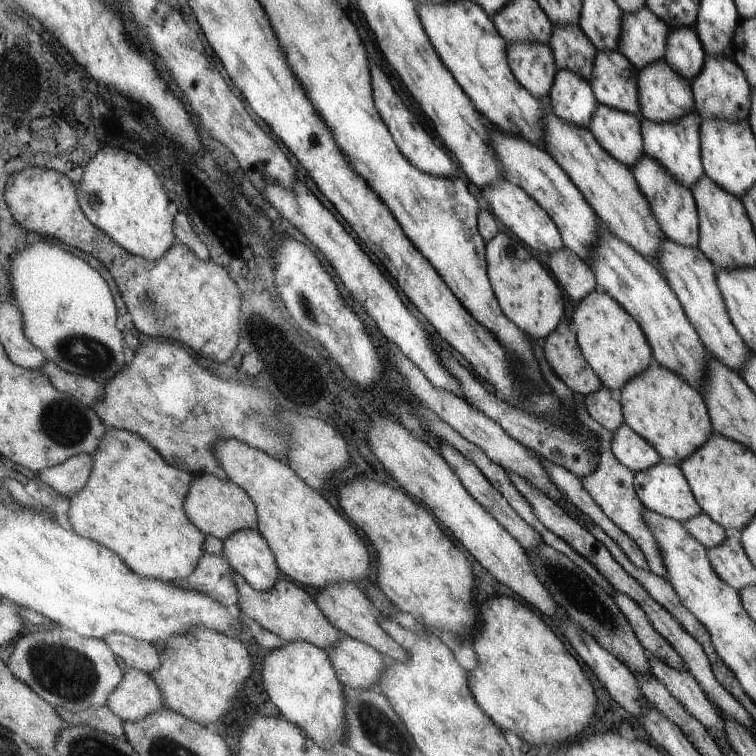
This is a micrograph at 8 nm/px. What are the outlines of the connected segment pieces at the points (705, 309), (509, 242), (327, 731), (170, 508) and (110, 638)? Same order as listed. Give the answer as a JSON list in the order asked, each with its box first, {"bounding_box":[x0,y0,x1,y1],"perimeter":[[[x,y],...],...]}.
[{"bounding_box":[656,237,750,372],"perimeter":[[[668,237],[663,243],[663,252],[656,260],[662,268],[662,274],[677,294],[689,321],[693,323],[701,341],[705,343],[712,356],[728,368],[736,372],[740,371],[747,364],[750,350],[741,334],[738,334],[737,327],[733,325],[718,284],[716,266],[713,262],[698,247],[679,245],[668,240]]]},{"bounding_box":[485,231,564,338],"perimeter":[[[500,231],[485,248],[488,273],[501,309],[509,318],[514,318],[530,337],[548,338],[564,316],[564,300],[554,278],[518,240]]]},{"bounding_box":[261,641,344,747],"perimeter":[[[304,641],[285,643],[266,653],[261,674],[263,686],[280,715],[296,723],[321,747],[344,743],[344,686],[326,650]]]},{"bounding_box":[67,429,205,581],"perimeter":[[[108,429],[92,456],[93,470],[88,482],[69,500],[67,514],[73,531],[113,550],[130,570],[140,576],[163,581],[189,577],[204,554],[202,543],[205,541],[205,534],[198,530],[182,506],[196,475],[180,467],[170,466],[146,439],[126,429]]]},{"bounding_box":[104,632,160,675],"perimeter":[[[119,632],[106,634],[104,641],[130,669],[138,669],[150,675],[160,666],[160,653],[150,642],[142,642]]]}]

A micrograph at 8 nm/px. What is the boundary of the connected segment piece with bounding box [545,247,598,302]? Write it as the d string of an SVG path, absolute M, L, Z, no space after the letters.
M568 247L548 253L545 258L566 294L576 302L581 302L598 289L594 270Z

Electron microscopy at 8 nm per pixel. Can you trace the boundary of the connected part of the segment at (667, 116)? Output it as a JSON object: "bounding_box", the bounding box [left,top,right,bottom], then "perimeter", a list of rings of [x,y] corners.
{"bounding_box":[639,60,696,123],"perimeter":[[[660,60],[641,69],[639,72],[639,105],[641,116],[655,123],[669,123],[678,121],[682,117],[696,112],[693,87],[688,79],[682,78],[669,63]]]}

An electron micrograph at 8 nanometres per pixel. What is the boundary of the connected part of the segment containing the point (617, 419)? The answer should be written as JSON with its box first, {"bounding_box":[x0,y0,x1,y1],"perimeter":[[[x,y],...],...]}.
{"bounding_box":[585,385,624,432],"perimeter":[[[604,385],[600,389],[585,396],[585,408],[598,424],[614,432],[624,424],[624,406],[622,402],[614,400],[608,387]]]}

